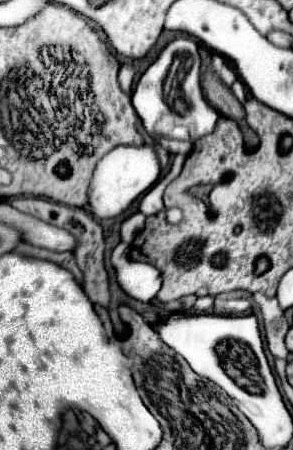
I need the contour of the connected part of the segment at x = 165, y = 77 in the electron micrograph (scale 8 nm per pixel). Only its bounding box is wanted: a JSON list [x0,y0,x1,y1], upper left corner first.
[132,36,220,140]

